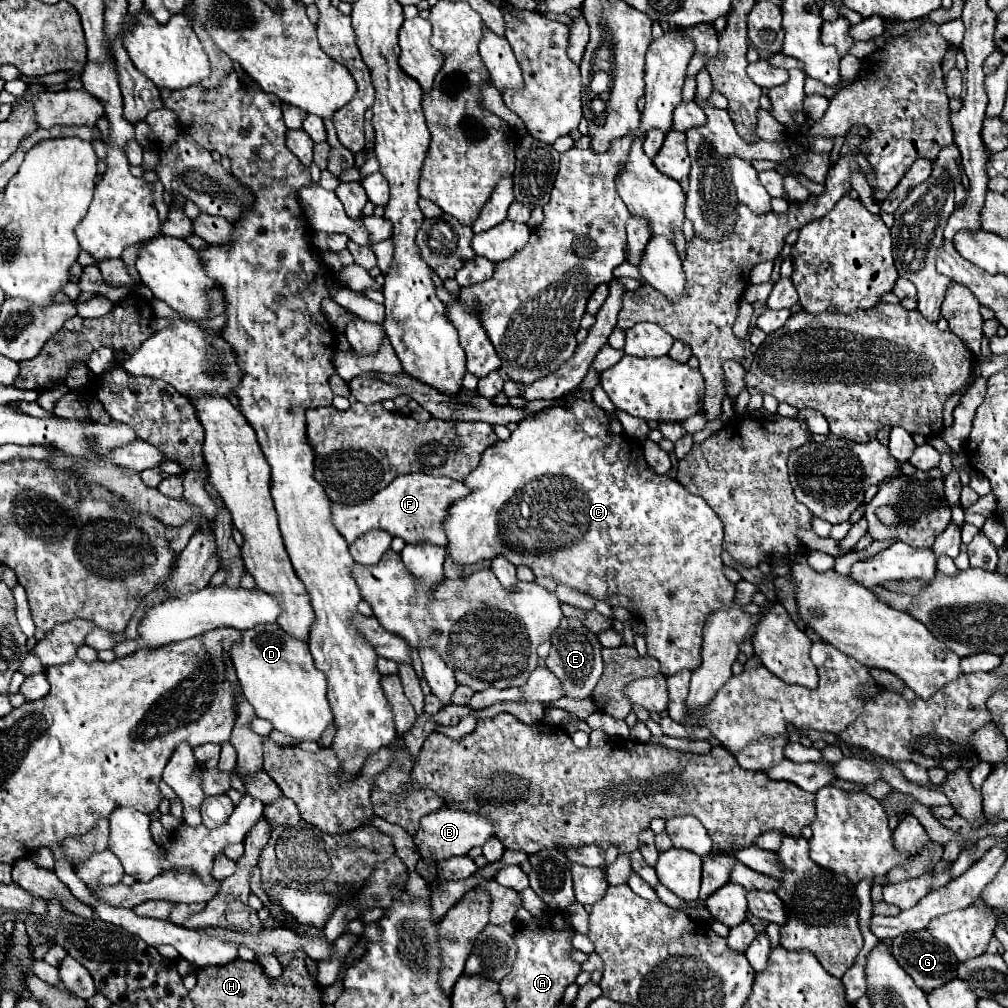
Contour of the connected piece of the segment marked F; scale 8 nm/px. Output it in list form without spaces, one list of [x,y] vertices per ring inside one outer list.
[[[405,474],[397,476],[387,488],[377,492],[371,500],[361,504],[333,504],[333,524],[341,532],[341,536],[351,544],[355,538],[365,534],[367,530],[381,528],[391,536],[401,536],[405,542],[419,544],[431,542],[435,546],[447,546],[447,536],[443,532],[443,520],[451,504],[469,494],[463,482],[453,478],[429,476],[429,474]]]

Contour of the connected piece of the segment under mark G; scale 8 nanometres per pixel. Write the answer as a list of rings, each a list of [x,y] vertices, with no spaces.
[[[927,930],[901,934],[901,936],[893,938],[891,954],[923,992],[931,992],[933,988],[937,988],[957,976],[957,964],[959,964],[957,958],[953,956],[953,952],[949,952],[949,948],[945,948],[945,944],[941,944],[939,940],[933,940],[933,936]]]

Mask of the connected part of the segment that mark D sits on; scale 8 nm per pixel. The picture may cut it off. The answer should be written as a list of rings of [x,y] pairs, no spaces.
[[[275,622],[257,624],[241,634],[241,642],[231,646],[229,656],[237,670],[243,694],[255,708],[255,714],[269,720],[275,730],[289,734],[299,742],[317,742],[323,730],[333,722],[333,712],[327,700],[327,678],[315,668],[307,642],[293,640],[293,636],[283,632]]]

